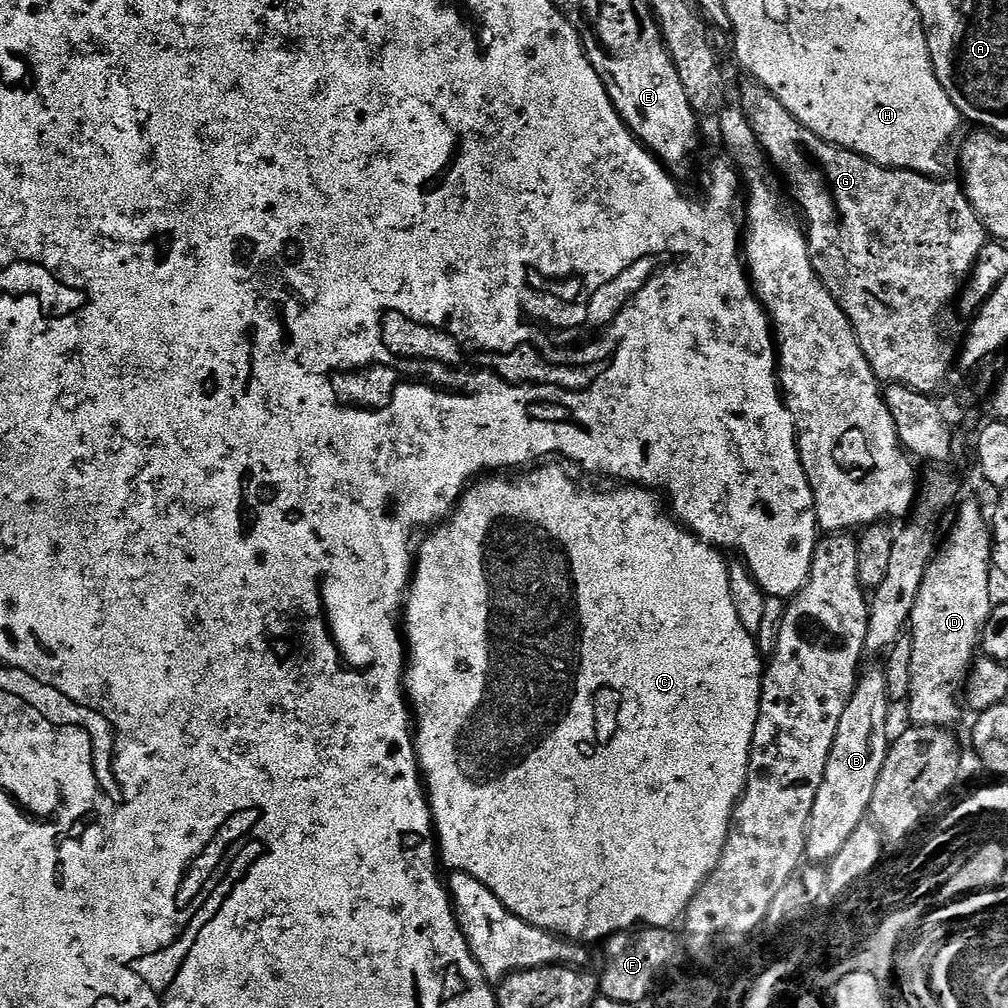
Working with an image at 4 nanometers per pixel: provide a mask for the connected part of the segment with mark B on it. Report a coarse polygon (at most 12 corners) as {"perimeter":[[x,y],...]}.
{"perimeter":[[883,667],[859,673],[808,823],[830,861],[866,820],[890,743]]}

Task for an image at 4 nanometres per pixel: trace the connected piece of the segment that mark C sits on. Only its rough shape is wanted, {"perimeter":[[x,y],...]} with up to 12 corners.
{"perimeter":[[477,479],[404,691],[439,859],[672,926],[762,653],[643,486]]}

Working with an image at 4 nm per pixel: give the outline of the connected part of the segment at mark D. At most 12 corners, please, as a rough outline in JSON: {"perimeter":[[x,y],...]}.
{"perimeter":[[955,509],[910,621],[913,725],[948,728],[992,616],[992,529]]}

